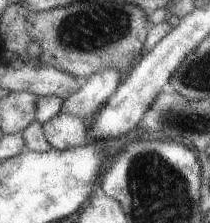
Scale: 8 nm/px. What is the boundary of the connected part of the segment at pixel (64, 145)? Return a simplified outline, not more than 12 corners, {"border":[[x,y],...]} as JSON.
{"border":[[56,114],[42,130],[50,148],[62,152],[88,144],[80,118]]}

